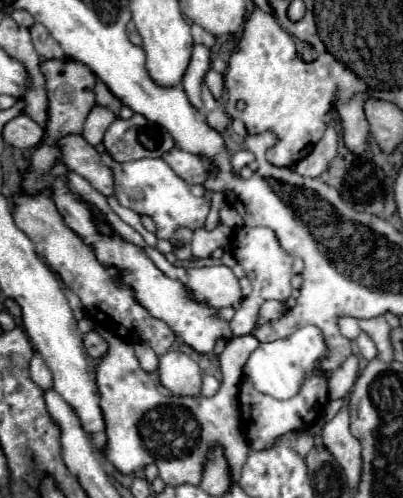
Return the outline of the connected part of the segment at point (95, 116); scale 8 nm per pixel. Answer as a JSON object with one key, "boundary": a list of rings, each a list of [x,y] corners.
{"boundary":[[[96,105],[88,117],[86,117],[86,123],[84,123],[84,131],[82,131],[82,137],[93,146],[96,146],[102,141],[102,135],[106,131],[106,127],[116,119],[116,115],[112,111],[108,111],[106,107],[100,107]]]}

